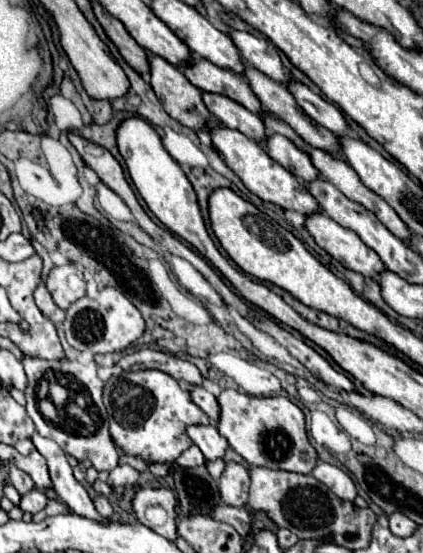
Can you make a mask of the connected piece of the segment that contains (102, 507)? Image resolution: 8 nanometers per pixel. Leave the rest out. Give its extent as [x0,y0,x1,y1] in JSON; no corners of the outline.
[93,496,113,518]

